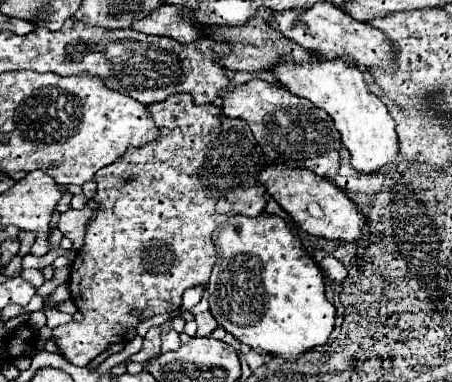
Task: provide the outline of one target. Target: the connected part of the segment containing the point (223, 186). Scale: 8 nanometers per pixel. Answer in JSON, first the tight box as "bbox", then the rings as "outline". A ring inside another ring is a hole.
{"bbox":[53,94,267,366],"outline":[[[173,94],[163,102],[157,104],[149,104],[147,112],[151,114],[155,126],[159,128],[159,138],[139,146],[139,148],[127,148],[127,152],[113,164],[101,168],[95,174],[95,182],[97,182],[97,194],[95,194],[95,202],[99,204],[95,210],[95,216],[89,220],[87,228],[85,228],[85,242],[83,248],[77,252],[75,262],[71,264],[71,278],[69,278],[69,290],[71,290],[71,300],[75,302],[75,306],[79,308],[79,312],[83,314],[81,322],[67,322],[63,326],[57,326],[53,330],[53,338],[57,342],[57,346],[61,348],[61,354],[75,366],[87,366],[91,360],[95,360],[101,352],[105,352],[107,348],[111,348],[113,344],[127,344],[137,336],[137,326],[141,320],[145,318],[153,318],[157,314],[169,314],[179,310],[181,306],[181,296],[187,288],[205,284],[209,280],[211,268],[217,260],[215,248],[213,248],[213,232],[219,228],[219,224],[227,222],[231,216],[235,214],[245,214],[245,216],[259,216],[265,210],[265,186],[257,180],[259,172],[267,166],[265,164],[265,156],[251,132],[251,128],[245,124],[245,120],[239,118],[229,118],[221,112],[219,106],[215,104],[207,104],[207,106],[197,106],[193,104],[193,98],[189,94]]]}

